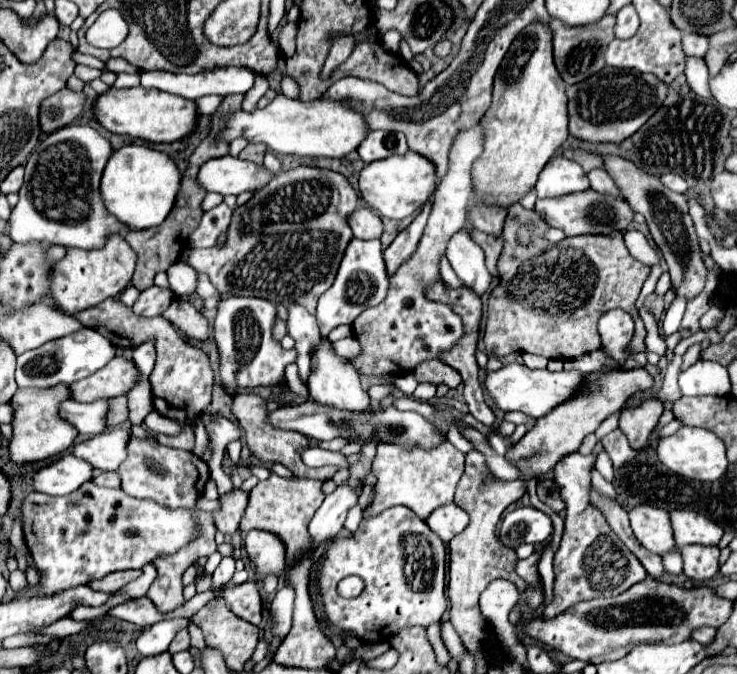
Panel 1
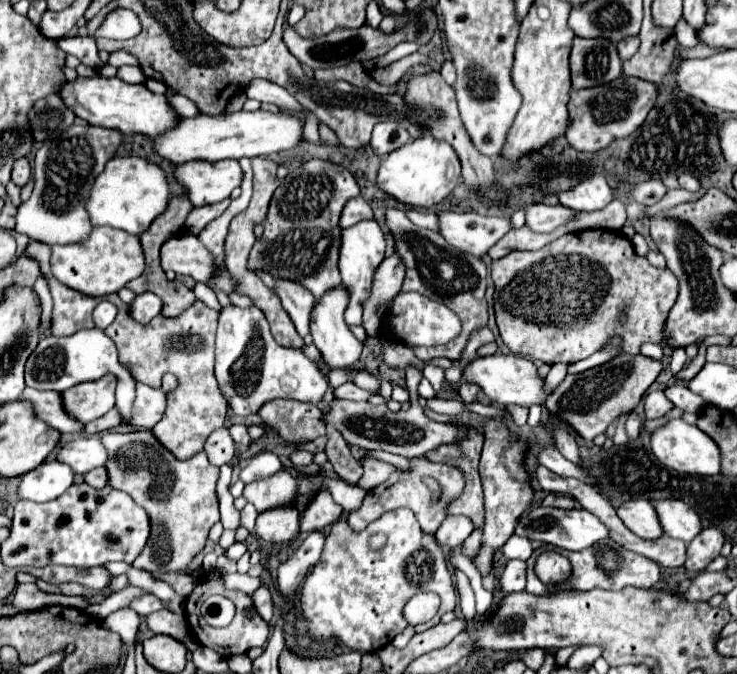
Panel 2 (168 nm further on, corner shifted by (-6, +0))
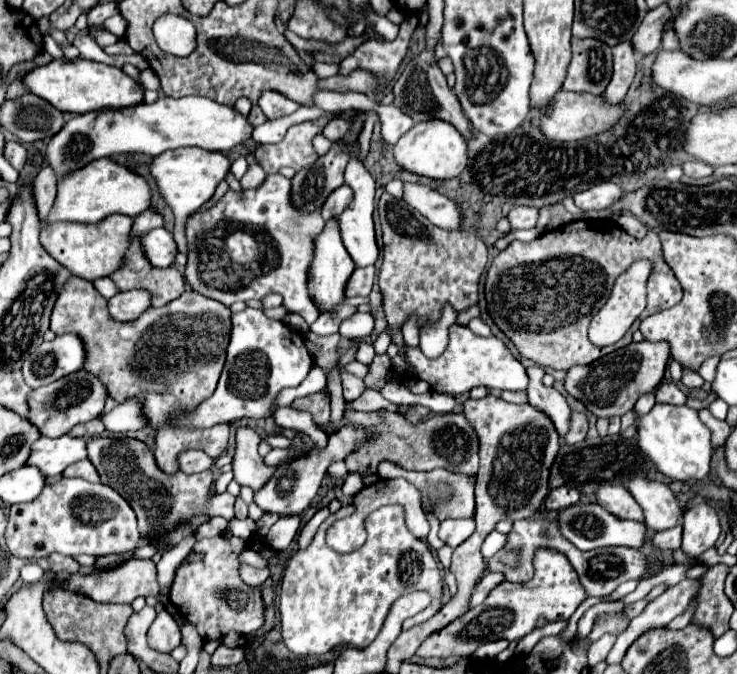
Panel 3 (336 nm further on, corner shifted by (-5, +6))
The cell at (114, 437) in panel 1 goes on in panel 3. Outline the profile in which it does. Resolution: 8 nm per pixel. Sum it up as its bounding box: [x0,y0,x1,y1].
[26,435,86,477]

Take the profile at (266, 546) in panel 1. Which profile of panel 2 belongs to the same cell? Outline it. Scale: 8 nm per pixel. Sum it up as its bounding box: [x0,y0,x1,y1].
[255,505,299,547]

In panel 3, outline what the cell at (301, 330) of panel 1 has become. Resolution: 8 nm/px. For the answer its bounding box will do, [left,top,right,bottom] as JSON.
[184,175,324,325]

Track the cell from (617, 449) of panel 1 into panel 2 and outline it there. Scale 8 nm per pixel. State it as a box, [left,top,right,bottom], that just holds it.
[625,413,641,441]

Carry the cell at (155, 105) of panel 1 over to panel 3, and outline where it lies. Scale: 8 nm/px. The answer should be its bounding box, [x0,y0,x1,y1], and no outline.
[22,57,142,113]

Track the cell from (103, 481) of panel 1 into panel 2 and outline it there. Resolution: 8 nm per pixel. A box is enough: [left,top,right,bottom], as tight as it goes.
[85,467,109,489]

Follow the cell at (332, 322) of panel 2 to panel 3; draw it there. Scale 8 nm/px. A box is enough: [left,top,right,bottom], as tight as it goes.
[308,219,356,313]

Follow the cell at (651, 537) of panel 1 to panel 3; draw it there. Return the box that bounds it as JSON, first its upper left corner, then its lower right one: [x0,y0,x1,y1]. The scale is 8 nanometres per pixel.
[596,485,644,521]

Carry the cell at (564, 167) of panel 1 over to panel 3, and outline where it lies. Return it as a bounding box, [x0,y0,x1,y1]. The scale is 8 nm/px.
[574,183,622,211]

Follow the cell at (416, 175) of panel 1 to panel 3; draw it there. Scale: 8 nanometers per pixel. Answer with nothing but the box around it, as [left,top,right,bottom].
[394,119,468,179]

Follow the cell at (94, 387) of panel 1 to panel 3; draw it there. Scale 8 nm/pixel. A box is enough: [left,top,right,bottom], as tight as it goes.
[28,369,108,437]

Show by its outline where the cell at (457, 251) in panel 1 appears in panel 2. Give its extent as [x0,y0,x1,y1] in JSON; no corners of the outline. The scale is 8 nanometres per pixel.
[439,211,513,259]

